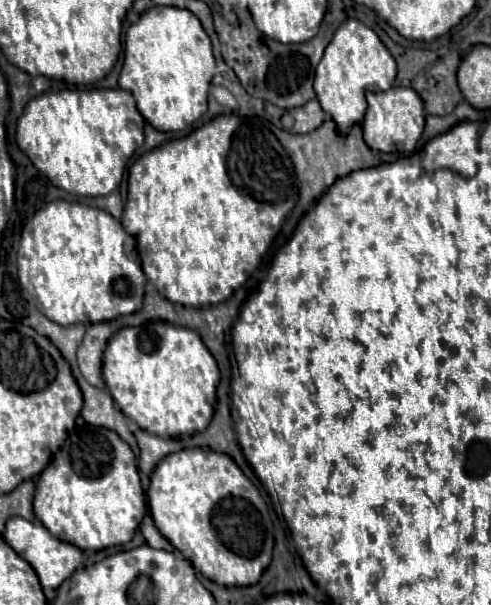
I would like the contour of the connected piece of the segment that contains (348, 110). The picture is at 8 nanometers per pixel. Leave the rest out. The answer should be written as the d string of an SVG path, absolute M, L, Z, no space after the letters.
M347 19L333 35L331 43L325 49L325 55L315 71L315 93L325 109L345 133L349 125L361 123L365 115L365 93L367 91L387 91L397 75L397 63L387 47L381 43L377 33L365 27L357 19Z

